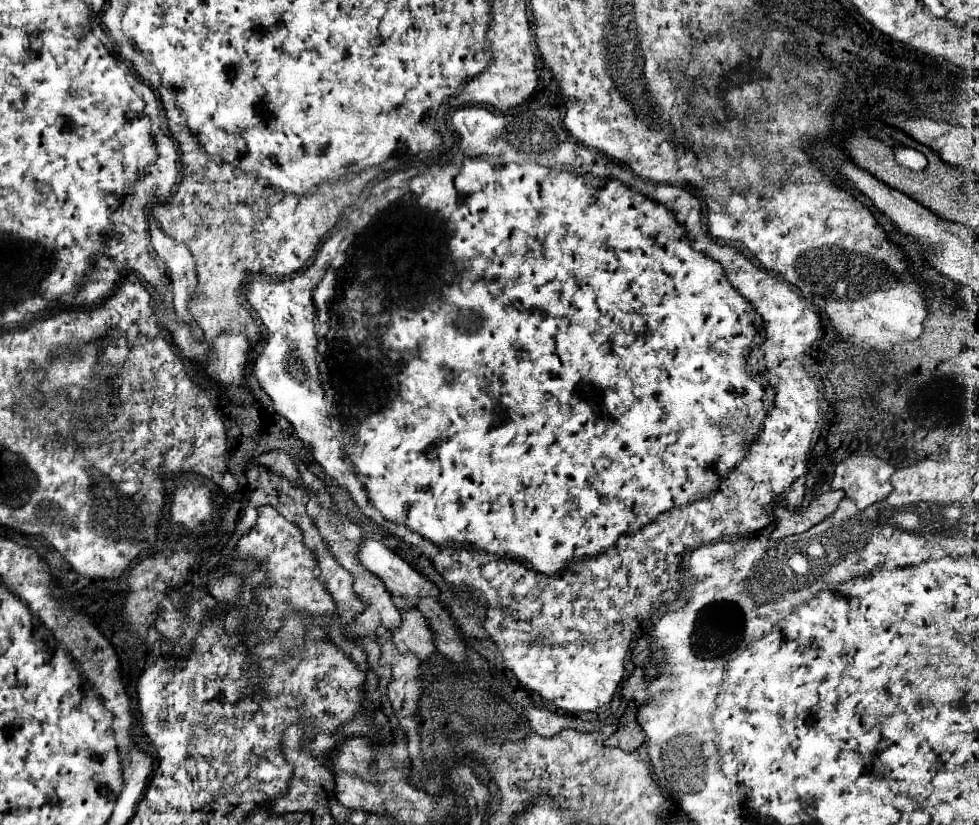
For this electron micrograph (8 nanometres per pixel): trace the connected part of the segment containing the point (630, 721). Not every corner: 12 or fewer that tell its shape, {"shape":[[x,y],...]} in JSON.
{"shape":[[630,702],[618,730],[605,745],[632,752],[644,744],[636,720],[638,706]]}

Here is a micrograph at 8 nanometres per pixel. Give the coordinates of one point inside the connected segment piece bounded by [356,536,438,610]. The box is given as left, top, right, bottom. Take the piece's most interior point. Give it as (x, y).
(405, 584)

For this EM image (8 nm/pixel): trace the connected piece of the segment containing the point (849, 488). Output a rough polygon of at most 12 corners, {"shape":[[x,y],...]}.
{"shape":[[876,456],[836,466],[832,488],[860,510],[884,500],[894,466]]}

